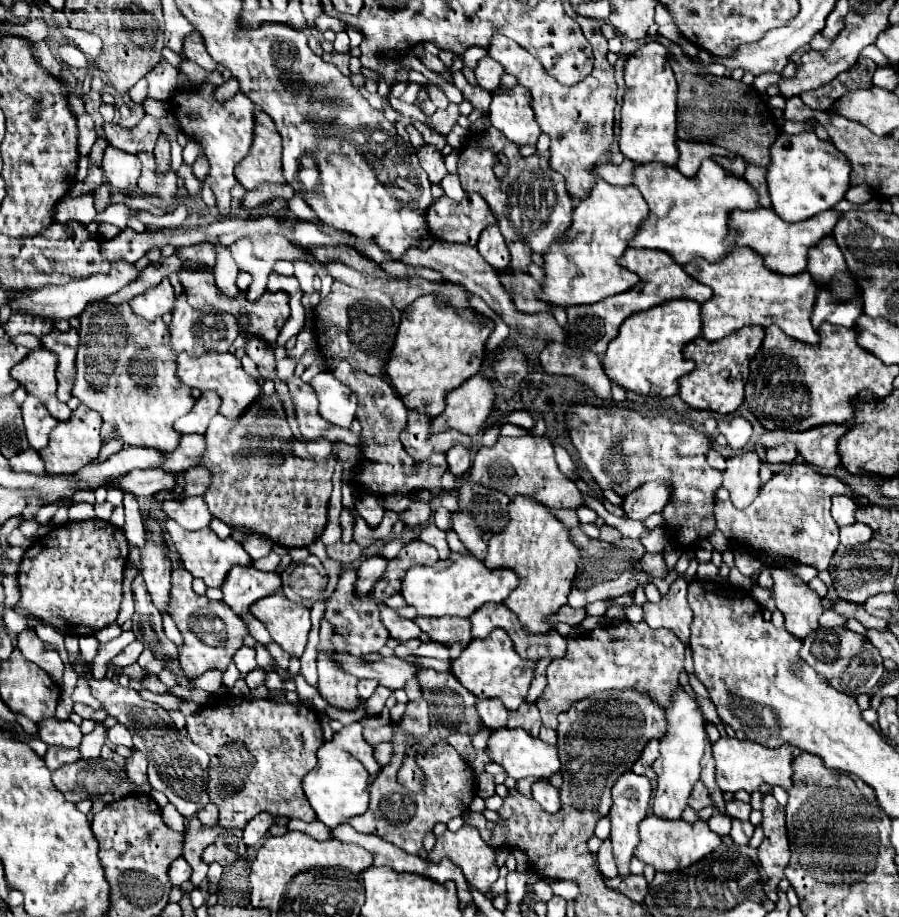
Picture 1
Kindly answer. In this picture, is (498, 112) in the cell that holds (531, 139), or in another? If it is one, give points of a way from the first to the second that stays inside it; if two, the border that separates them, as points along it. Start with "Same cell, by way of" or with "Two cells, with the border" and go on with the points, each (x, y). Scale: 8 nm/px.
Same cell, by way of (530, 129)

